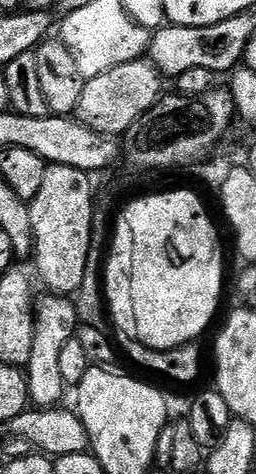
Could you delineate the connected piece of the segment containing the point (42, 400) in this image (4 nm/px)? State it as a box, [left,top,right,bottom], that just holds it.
[25,294,80,407]

